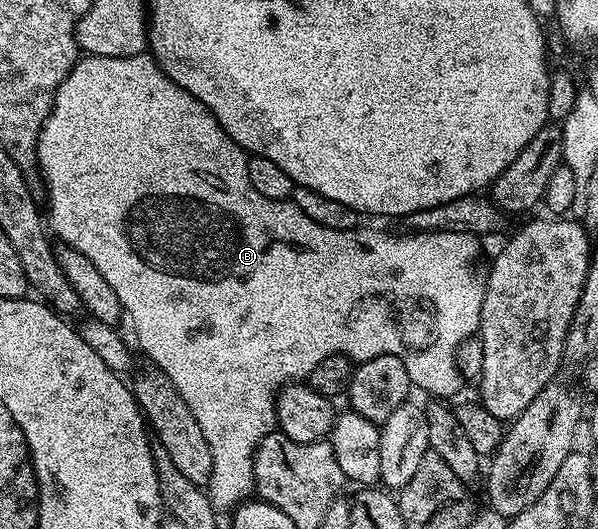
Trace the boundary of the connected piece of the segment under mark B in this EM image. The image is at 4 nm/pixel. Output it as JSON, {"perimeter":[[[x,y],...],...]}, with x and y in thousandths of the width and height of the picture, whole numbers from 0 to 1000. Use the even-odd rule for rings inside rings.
{"perimeter":[[[229,100],[224,108],[152,108],[144,104],[129,115],[120,127],[120,134],[107,149],[107,157],[100,157],[100,164],[94,172],[84,216],[64,257],[64,280],[60,284],[60,312],[65,321],[70,318],[70,335],[77,340],[79,389],[75,388],[75,393],[80,397],[82,439],[92,450],[97,446],[109,469],[134,474],[134,482],[140,482],[147,490],[154,490],[154,497],[161,497],[161,512],[167,512],[167,520],[174,520],[181,543],[187,543],[187,550],[194,550],[194,565],[201,565],[206,594],[214,595],[214,607],[217,599],[219,611],[224,612],[224,637],[231,643],[232,656],[258,681],[253,682],[256,696],[274,701],[274,709],[281,709],[281,716],[288,716],[294,739],[301,739],[301,754],[308,754],[308,762],[314,762],[321,784],[328,784],[328,800],[334,800],[334,815],[341,815],[341,830],[348,830],[348,847],[355,853],[355,898],[348,919],[348,938],[351,949],[358,953],[360,964],[365,966],[396,962],[426,930],[425,847],[438,836],[441,822],[460,817],[465,792],[465,741],[473,728],[498,724],[517,715],[522,694],[528,694],[528,686],[535,686],[535,679],[548,679],[548,671],[567,667],[594,686],[629,679],[635,671],[662,671],[676,686],[676,694],[682,701],[686,726],[694,737],[707,735],[709,741],[721,743],[717,749],[726,754],[753,754],[746,750],[756,749],[776,726],[774,709],[764,690],[764,660],[778,643],[791,639],[801,628],[803,588],[809,580],[809,558],[813,556],[808,526],[804,522],[799,526],[799,516],[793,510],[793,491],[799,486],[801,456],[794,442],[771,440],[769,437],[729,437],[727,440],[672,437],[672,442],[664,448],[659,440],[637,440],[632,433],[610,433],[610,429],[595,433],[535,429],[535,422],[528,422],[528,414],[515,414],[515,406],[508,406],[508,399],[502,399],[502,391],[495,391],[490,378],[457,380],[441,369],[435,369],[435,361],[428,361],[428,353],[421,353],[421,338],[415,338],[413,302],[413,291],[380,255],[375,240],[368,240],[368,233],[358,223],[355,210],[348,210],[348,202],[341,202],[341,195],[334,195],[334,187],[321,181],[313,168],[288,157],[288,149],[281,149],[281,142],[258,113],[256,106],[244,100]]]}

